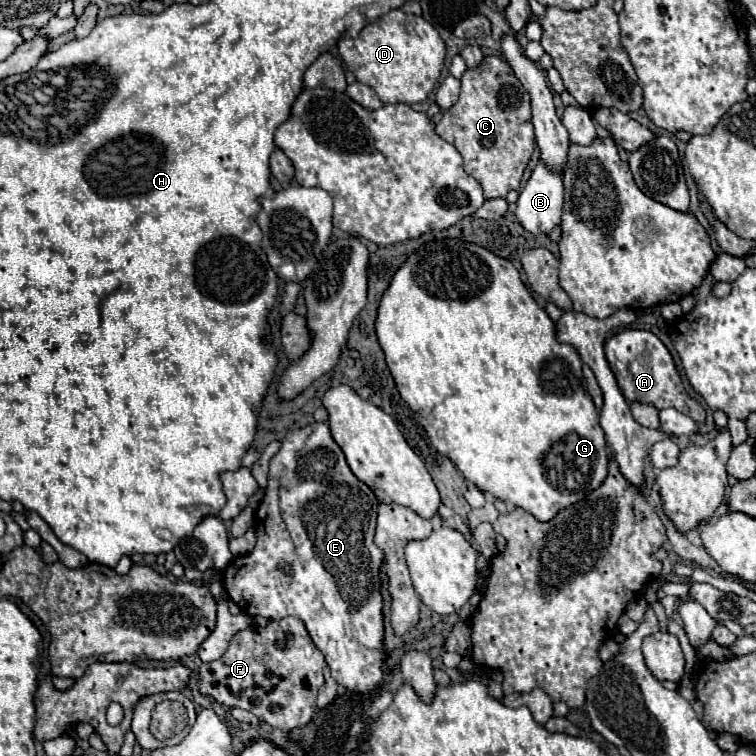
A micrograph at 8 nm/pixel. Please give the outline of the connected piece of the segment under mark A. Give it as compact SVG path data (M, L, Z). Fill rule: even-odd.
M626 329L606 341L604 353L628 403L650 403L658 411L674 407L680 413L692 417L696 423L706 421L708 409L696 397L690 397L686 393L670 351L654 333L640 329Z

